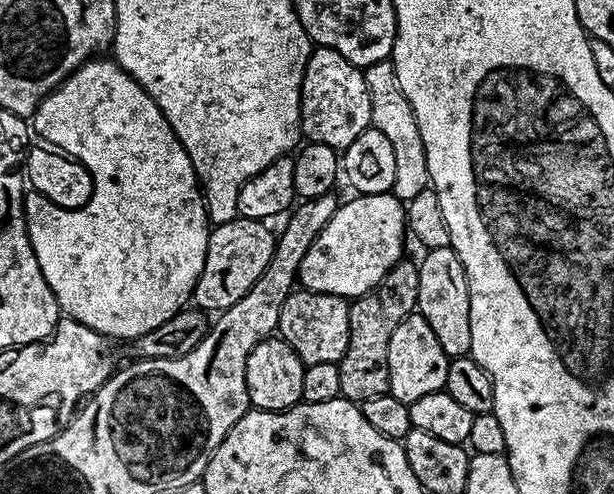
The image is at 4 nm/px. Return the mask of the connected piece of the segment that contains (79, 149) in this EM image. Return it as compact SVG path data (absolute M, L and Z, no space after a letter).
M99 56L94 60L78 66L72 74L64 80L51 93L45 95L41 104L35 110L33 123L35 130L40 134L42 141L48 147L54 148L59 153L75 159L91 173L91 181L95 184L95 191L91 199L76 210L66 210L57 204L53 204L45 196L31 192L23 199L23 211L27 217L27 231L29 240L33 244L33 252L37 256L37 264L41 264L41 272L57 300L60 311L66 317L85 324L85 328L93 328L99 334L104 334L108 340L115 338L128 338L134 340L140 338L145 332L153 332L160 324L165 324L174 314L178 314L192 301L195 285L201 276L201 268L205 268L205 252L207 251L207 235L209 223L207 220L207 209L203 203L203 192L199 184L199 178L193 172L193 164L173 128L169 128L169 120L157 108L153 96L129 76L129 72L122 70L110 57Z

